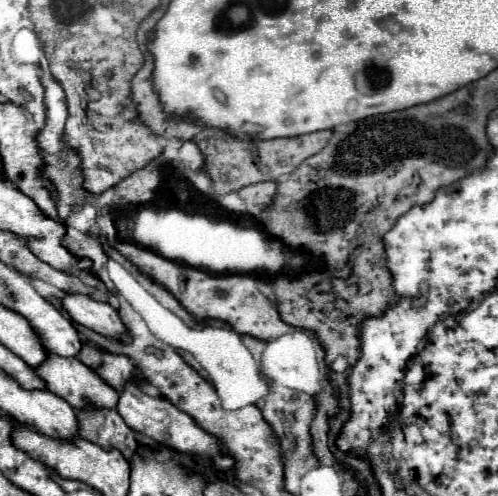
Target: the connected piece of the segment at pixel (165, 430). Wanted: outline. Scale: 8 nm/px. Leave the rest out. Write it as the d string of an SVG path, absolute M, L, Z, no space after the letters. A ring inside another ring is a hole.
M132 382L124 384L124 390L120 392L116 410L134 432L140 432L142 436L148 436L148 438L152 438L154 442L158 442L158 444L162 444L166 448L186 452L186 454L192 454L192 456L200 456L200 458L212 458L214 466L220 472L228 472L234 466L234 460L226 454L226 448L220 444L220 440L216 440L214 436L204 432L198 424L194 424L194 420L188 414L178 410L168 400L148 396Z

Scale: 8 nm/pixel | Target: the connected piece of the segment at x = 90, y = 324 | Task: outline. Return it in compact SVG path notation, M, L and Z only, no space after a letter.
M66 292L66 296L60 300L60 304L62 304L62 310L68 312L72 322L82 324L102 336L118 338L120 334L126 332L118 312L106 302L98 302L84 294Z

